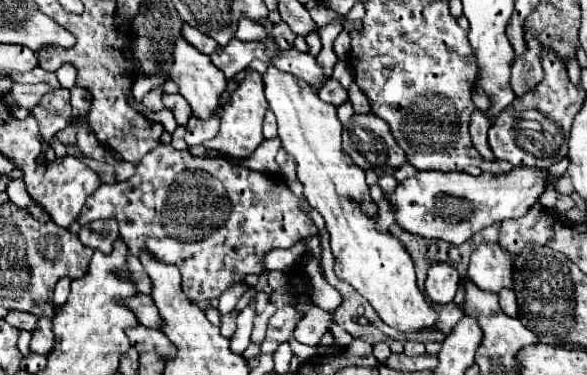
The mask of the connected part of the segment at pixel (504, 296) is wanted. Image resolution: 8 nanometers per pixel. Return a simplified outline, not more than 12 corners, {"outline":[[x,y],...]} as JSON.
{"outline":[[513,289],[499,293],[505,315],[517,317],[517,297]]}

